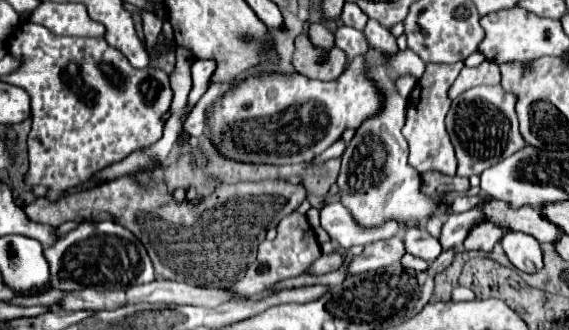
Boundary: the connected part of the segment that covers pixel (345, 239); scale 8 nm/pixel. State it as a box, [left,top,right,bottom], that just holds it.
[320,201,422,249]

